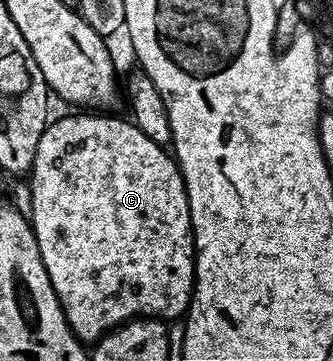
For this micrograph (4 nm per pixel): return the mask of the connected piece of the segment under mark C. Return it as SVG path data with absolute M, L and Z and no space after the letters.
M77 113L81 115L65 115L62 119L54 118L39 137L39 145L35 149L35 161L31 178L28 180L31 189L31 222L35 241L39 245L39 253L43 265L47 269L47 277L51 277L51 285L59 297L59 305L65 314L65 320L75 332L78 339L86 345L96 344L98 339L109 334L116 327L122 327L133 319L148 317L162 321L177 321L188 312L189 302L193 296L193 226L189 216L189 198L185 192L185 182L177 161L166 148L160 147L147 133L143 133L128 118L116 119L109 113Z

